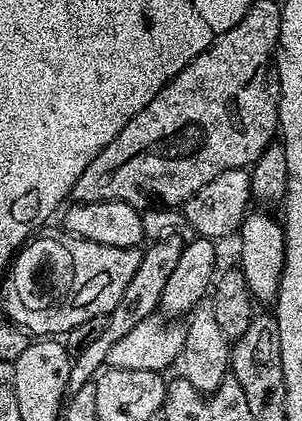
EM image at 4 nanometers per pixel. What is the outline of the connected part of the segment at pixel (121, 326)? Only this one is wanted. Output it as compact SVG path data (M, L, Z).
M178 236L165 238L147 245L142 250L140 268L136 268L136 276L132 276L132 284L128 284L128 288L124 288L124 296L120 296L120 304L116 304L116 308L105 315L104 332L100 332L97 340L88 344L88 348L84 348L84 352L73 355L68 384L66 385L67 391L71 395L78 394L80 388L89 386L95 381L96 375L107 363L106 357L112 344L116 344L116 340L128 336L128 332L132 332L132 328L136 328L136 324L140 324L140 320L155 317L156 311L162 304L164 288L168 285L168 276L172 276L172 271L176 269L176 264L180 260L180 252L184 245L183 239L180 239L181 237Z

